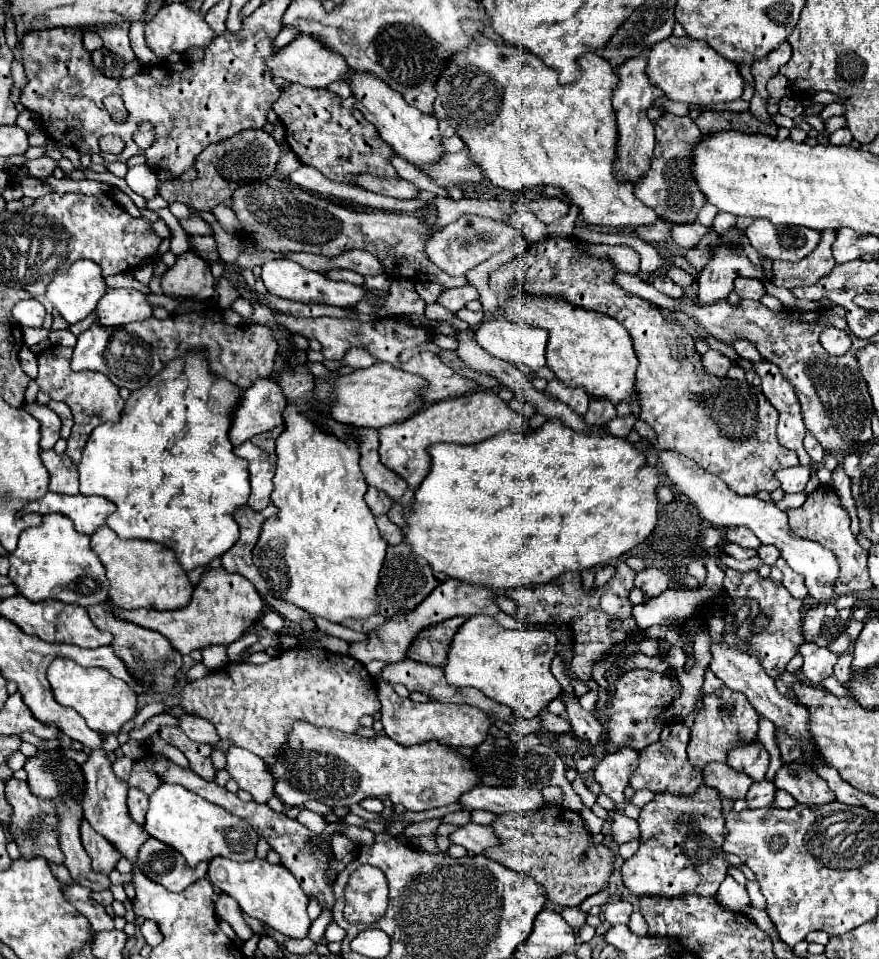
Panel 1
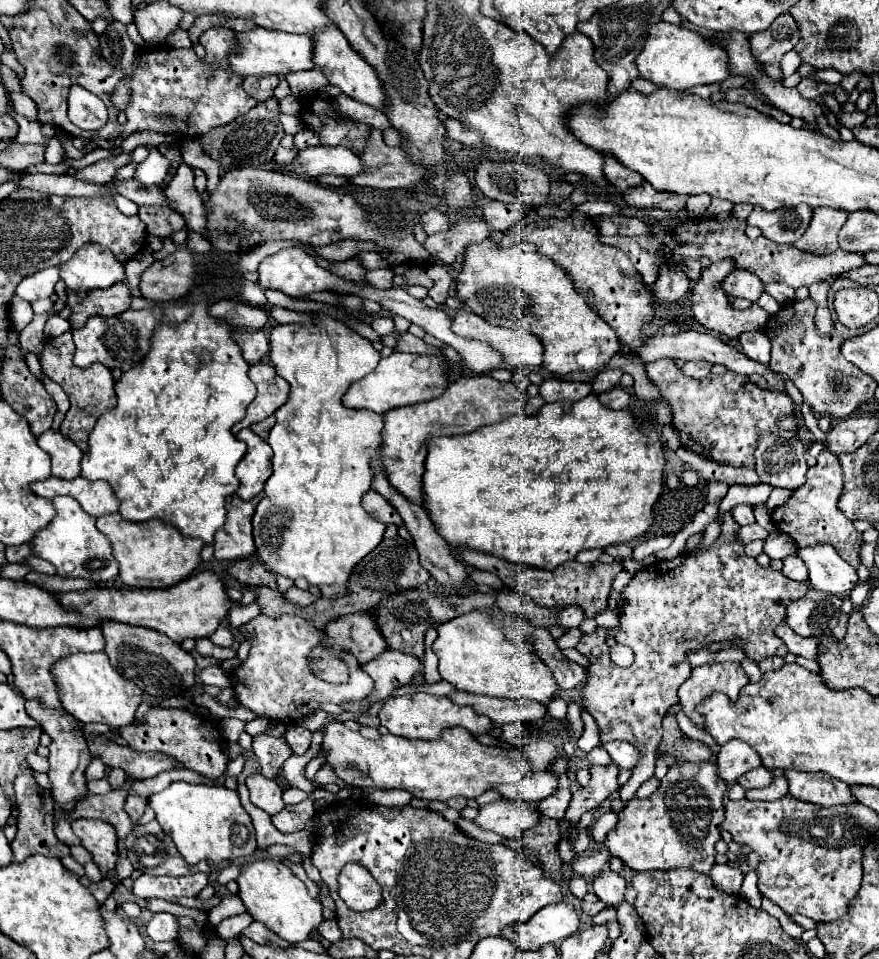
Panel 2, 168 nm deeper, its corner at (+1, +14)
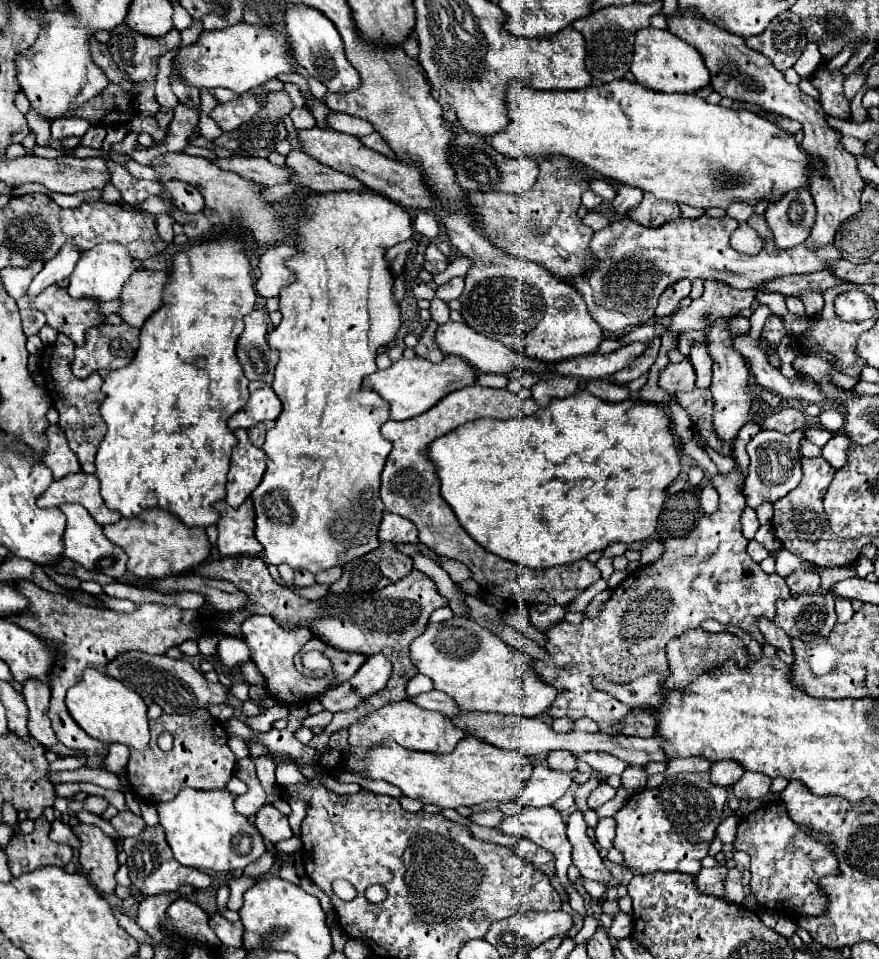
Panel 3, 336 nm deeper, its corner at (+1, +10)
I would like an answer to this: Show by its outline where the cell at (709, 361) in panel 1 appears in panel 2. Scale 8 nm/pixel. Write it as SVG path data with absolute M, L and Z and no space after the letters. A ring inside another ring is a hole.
M691 360L691 362L685 362L681 370L693 378L705 378L711 374L711 368L713 368L713 364L705 362L705 360Z

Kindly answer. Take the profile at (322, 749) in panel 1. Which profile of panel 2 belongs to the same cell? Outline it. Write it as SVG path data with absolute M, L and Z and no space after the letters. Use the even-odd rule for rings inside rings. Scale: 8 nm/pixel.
M331 722L325 726L323 742L319 748L319 756L325 758L325 766L331 766L335 776L347 784L347 786L359 786L359 788L379 788L379 790L391 790L391 788L401 788L411 792L415 798L423 800L449 800L453 796L465 796L465 798L477 798L485 790L489 790L493 784L503 784L503 782L517 782L523 774L527 774L529 760L521 756L517 750L503 750L497 746L483 746L473 736L461 728L445 728L437 740L409 740L403 736L393 736L393 734L383 734L377 740L365 738L355 730L349 730L343 722Z

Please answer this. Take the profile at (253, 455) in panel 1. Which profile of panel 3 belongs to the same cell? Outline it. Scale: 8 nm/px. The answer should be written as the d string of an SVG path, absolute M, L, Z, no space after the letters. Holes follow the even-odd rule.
M245 430L233 432L237 438L237 444L233 446L231 454L231 470L227 480L227 502L233 508L239 508L245 498L261 484L261 478L265 474L265 452L255 448Z

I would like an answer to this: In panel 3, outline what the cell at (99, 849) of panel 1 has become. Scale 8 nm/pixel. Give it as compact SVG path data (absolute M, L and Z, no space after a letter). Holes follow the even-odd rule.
M75 824L73 832L81 840L79 864L87 878L103 894L113 894L117 886L115 872L119 870L115 840L91 824Z

